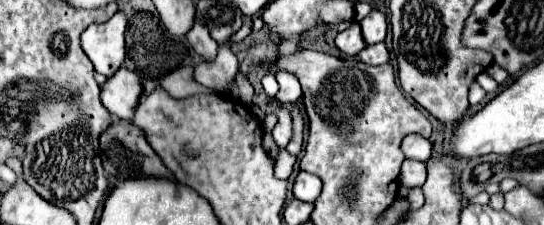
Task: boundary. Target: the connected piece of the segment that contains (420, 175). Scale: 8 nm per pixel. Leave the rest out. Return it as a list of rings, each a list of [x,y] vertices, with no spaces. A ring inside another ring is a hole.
[[[405,160],[403,166],[401,166],[401,176],[399,176],[399,182],[403,186],[409,186],[409,188],[415,188],[415,186],[423,186],[427,180],[427,168],[425,168],[425,162],[419,162],[419,160]]]

